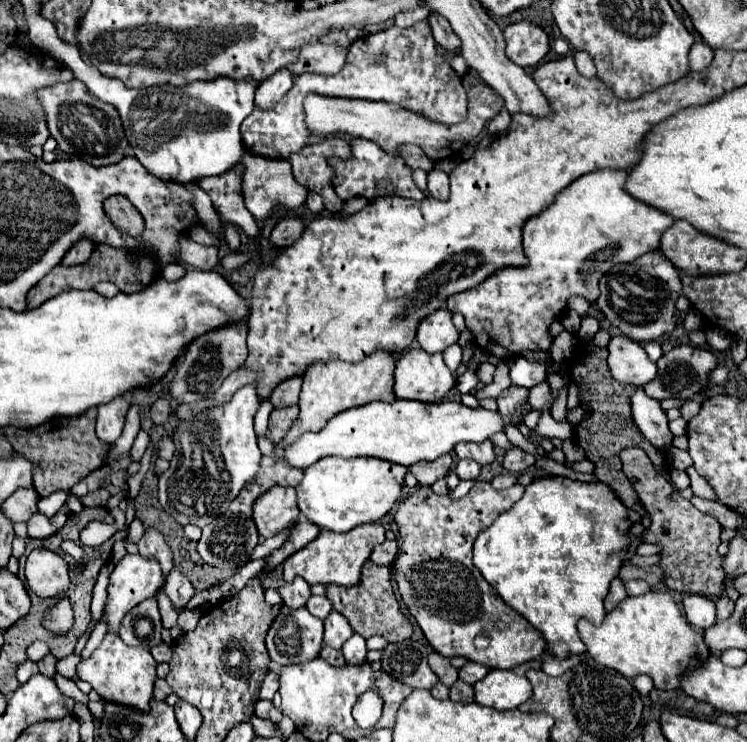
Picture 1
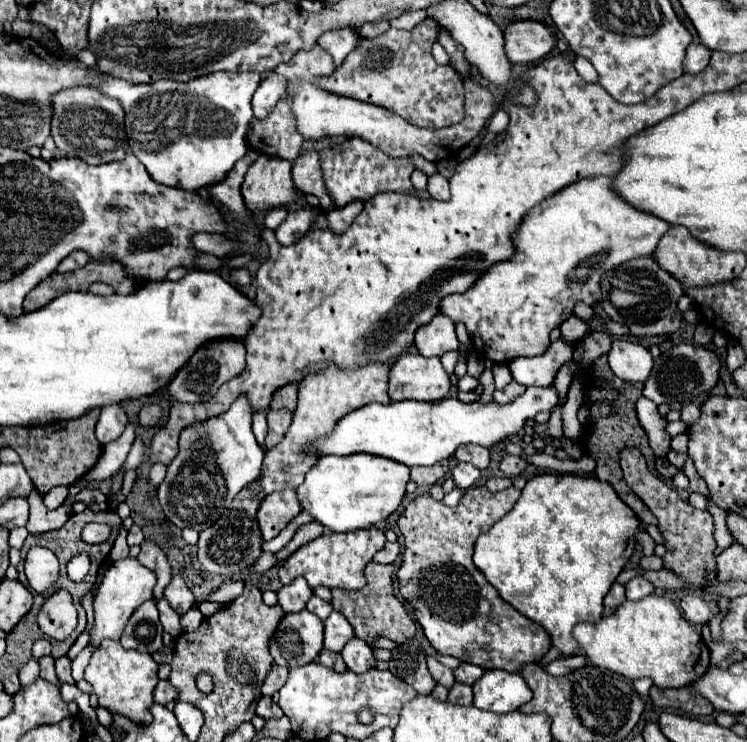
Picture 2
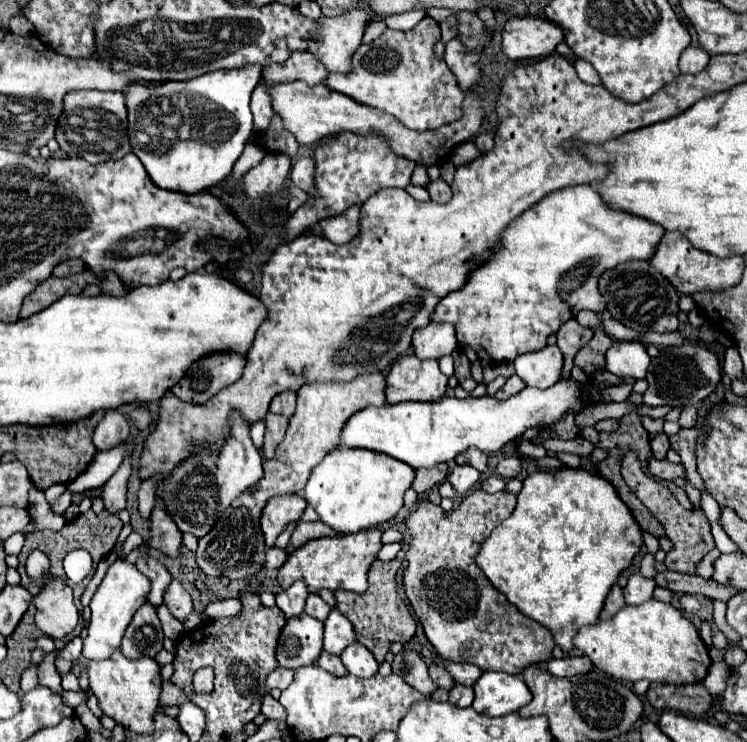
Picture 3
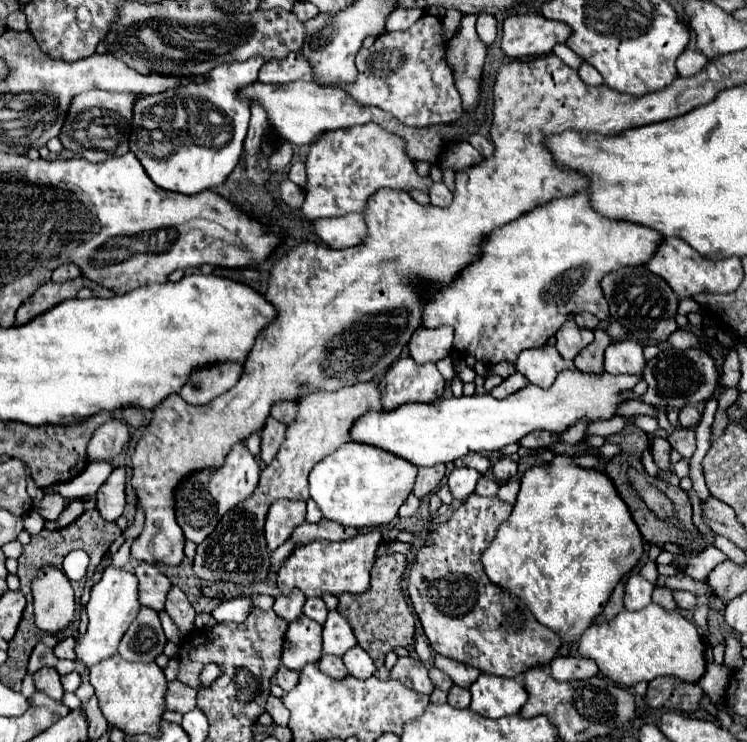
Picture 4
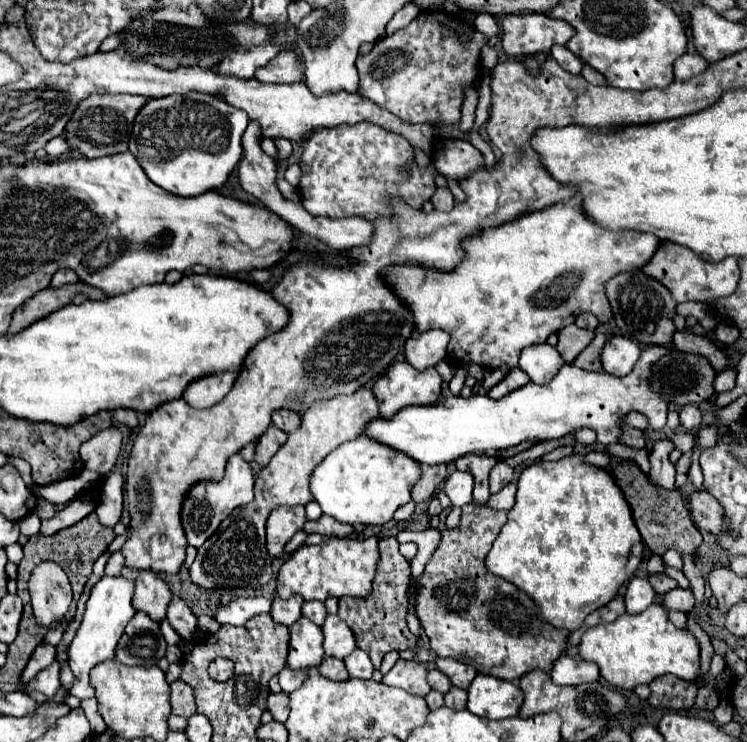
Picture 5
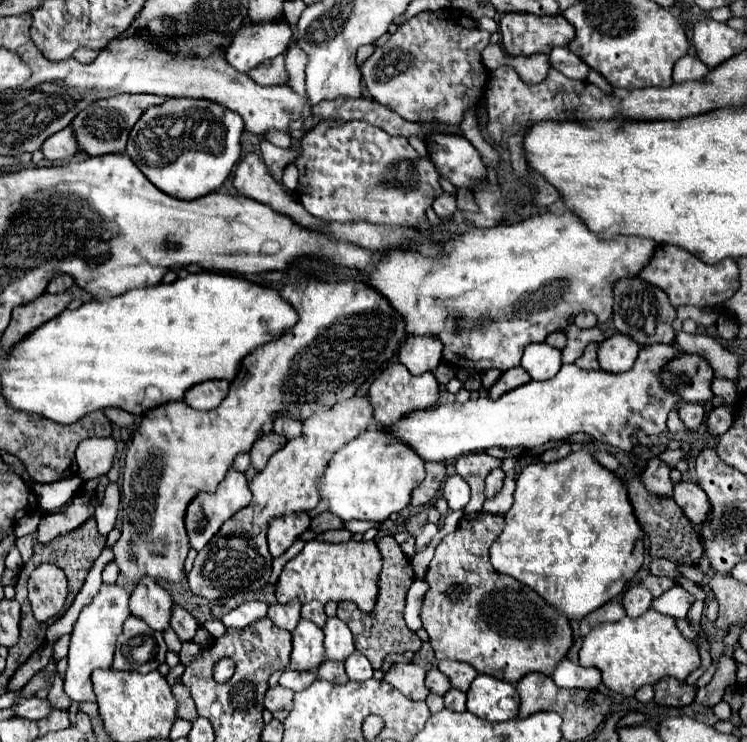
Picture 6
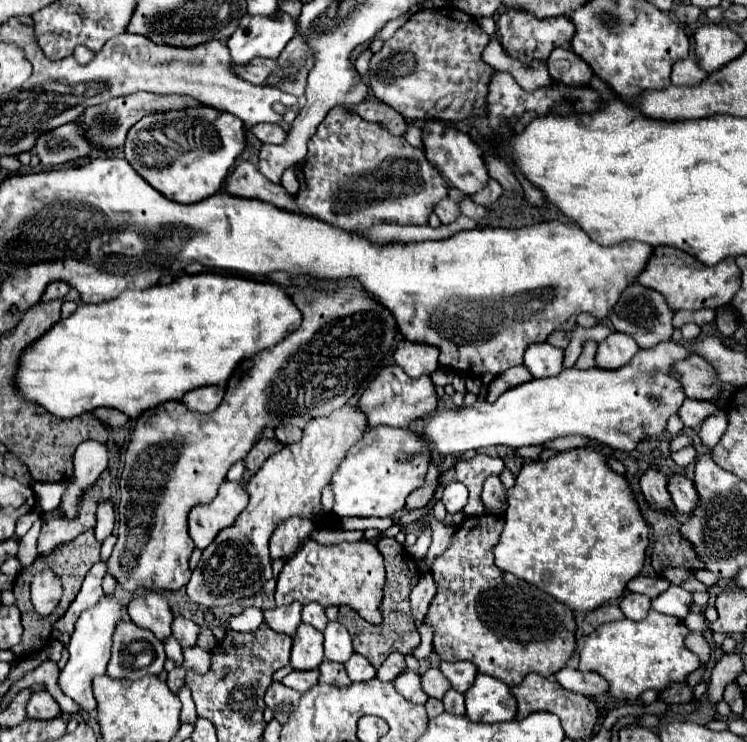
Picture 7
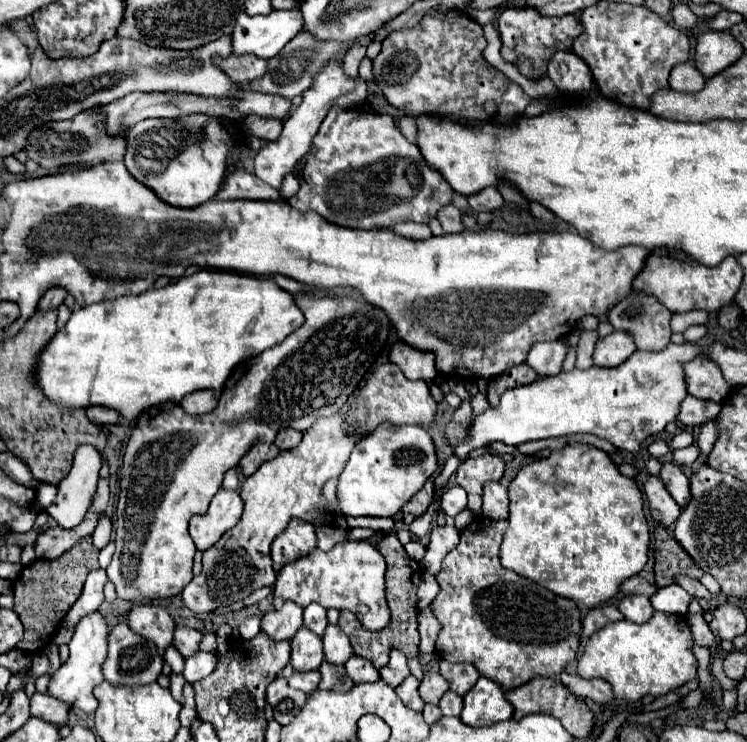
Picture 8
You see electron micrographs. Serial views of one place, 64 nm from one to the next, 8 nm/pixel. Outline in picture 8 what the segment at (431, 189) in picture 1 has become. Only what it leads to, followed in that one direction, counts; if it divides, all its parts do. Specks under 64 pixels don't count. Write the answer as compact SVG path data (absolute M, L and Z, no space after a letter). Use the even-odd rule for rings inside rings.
M446 204L438 210L438 216L436 216L444 228L444 232L462 232L464 226L462 226L462 212L454 206L454 204Z

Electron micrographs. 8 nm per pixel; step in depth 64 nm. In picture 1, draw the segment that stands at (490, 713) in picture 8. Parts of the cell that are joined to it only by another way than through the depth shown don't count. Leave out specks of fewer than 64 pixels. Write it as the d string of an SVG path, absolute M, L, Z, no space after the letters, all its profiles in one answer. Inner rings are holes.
M490 670L486 678L474 684L476 702L496 710L518 708L532 696L532 684L514 670Z

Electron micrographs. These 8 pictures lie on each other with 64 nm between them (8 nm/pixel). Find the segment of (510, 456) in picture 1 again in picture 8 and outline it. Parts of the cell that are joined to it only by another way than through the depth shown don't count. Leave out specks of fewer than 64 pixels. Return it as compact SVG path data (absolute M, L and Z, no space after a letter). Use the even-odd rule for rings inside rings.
M486 482L484 484L484 506L482 514L494 520L508 518L508 494L500 482Z

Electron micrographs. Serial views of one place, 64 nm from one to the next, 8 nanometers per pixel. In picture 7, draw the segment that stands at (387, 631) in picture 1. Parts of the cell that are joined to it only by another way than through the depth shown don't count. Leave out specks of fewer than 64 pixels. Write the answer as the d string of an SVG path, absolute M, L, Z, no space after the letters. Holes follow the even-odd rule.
M380 538L376 542L378 550L384 556L384 564L386 564L386 584L384 584L384 600L380 604L380 612L382 612L382 624L368 624L364 618L360 618L354 608L350 606L340 606L338 612L338 622L342 622L354 642L354 650L358 654L362 654L364 658L368 658L368 662L374 668L380 668L380 664L392 654L392 652L400 652L400 654L410 654L418 644L420 644L420 634L416 632L416 626L410 620L410 602L408 602L408 594L412 590L412 566L410 566L410 558L406 556L406 550L394 540L394 538Z

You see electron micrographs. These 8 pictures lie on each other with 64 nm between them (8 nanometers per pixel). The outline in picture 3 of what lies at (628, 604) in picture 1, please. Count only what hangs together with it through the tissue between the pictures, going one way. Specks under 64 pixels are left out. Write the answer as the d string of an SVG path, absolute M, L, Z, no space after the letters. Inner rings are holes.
M650 598L644 604L626 604L614 618L582 626L574 636L574 646L592 660L592 664L620 680L650 680L664 684L702 682L710 668L708 648L696 626L668 602Z

